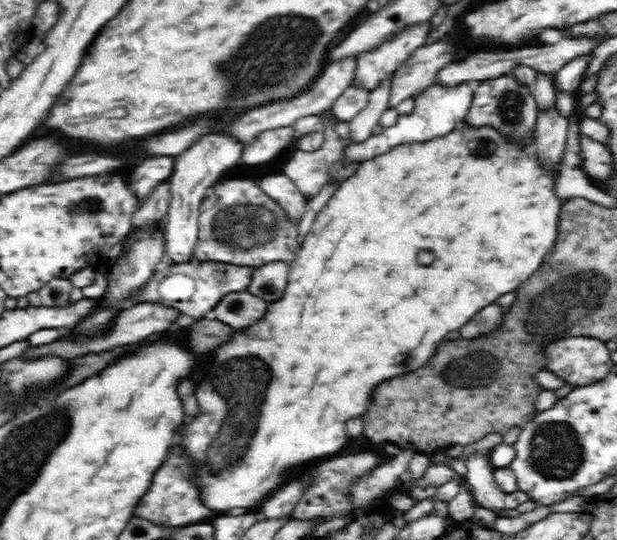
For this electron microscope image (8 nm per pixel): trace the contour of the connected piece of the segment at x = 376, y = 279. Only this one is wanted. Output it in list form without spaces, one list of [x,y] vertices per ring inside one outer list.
[[[452,131],[442,139],[432,139],[424,145],[398,145],[388,155],[374,157],[374,161],[364,161],[358,167],[358,173],[354,173],[337,187],[332,199],[316,215],[310,233],[304,237],[296,261],[290,263],[288,287],[284,291],[284,297],[280,301],[270,303],[266,315],[258,323],[246,329],[234,329],[232,339],[220,344],[214,353],[212,369],[216,375],[212,379],[212,385],[216,393],[226,399],[230,411],[238,409],[238,405],[244,405],[246,409],[250,407],[250,411],[254,411],[252,415],[258,417],[258,423],[252,439],[248,441],[248,451],[242,455],[240,461],[222,469],[218,475],[200,475],[196,479],[202,503],[208,509],[220,513],[236,507],[260,507],[278,489],[288,485],[302,465],[338,453],[346,445],[346,421],[368,413],[368,407],[372,405],[372,391],[376,389],[376,385],[408,371],[420,369],[424,363],[430,361],[430,357],[436,353],[438,345],[450,331],[460,329],[480,309],[494,303],[502,293],[514,291],[524,279],[528,279],[528,275],[532,275],[532,271],[540,267],[540,259],[544,257],[544,251],[552,247],[552,235],[556,235],[556,211],[560,211],[562,201],[554,197],[554,177],[556,173],[552,175],[540,169],[536,155],[512,151],[512,147],[508,147],[508,143],[500,139],[500,135],[492,135],[492,131]]]

